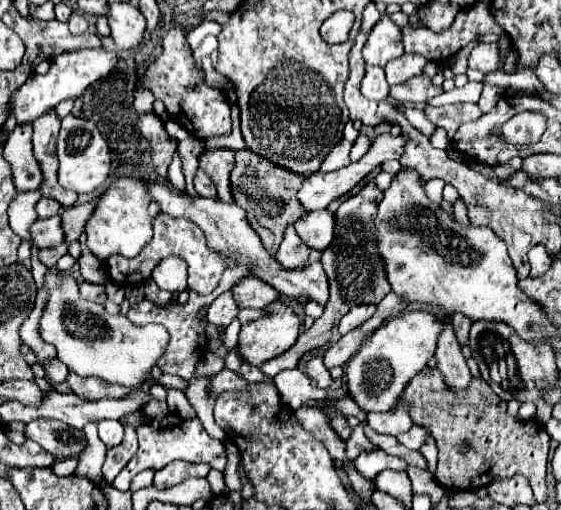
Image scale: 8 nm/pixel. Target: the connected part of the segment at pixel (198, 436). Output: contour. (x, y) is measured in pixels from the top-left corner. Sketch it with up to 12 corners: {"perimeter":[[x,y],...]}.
{"perimeter":[[200,419],[144,421],[138,451],[114,479],[118,491],[144,469],[172,461],[224,471],[224,443]]}

